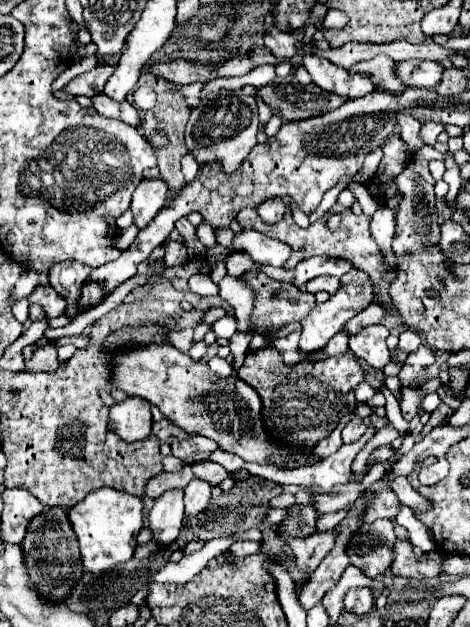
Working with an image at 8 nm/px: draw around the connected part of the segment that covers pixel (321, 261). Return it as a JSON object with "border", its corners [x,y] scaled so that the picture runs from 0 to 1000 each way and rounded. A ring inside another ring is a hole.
{"border":[[[666,408],[653,415],[640,415],[623,434],[628,434],[628,456],[649,456],[657,447],[674,440],[730,440],[751,424],[726,411],[700,411],[700,408]]]}

